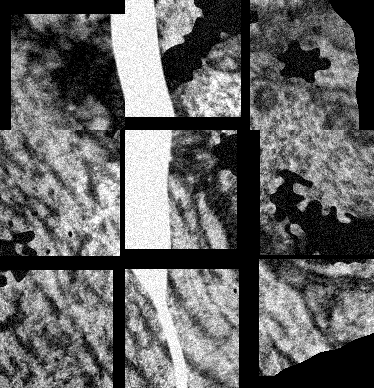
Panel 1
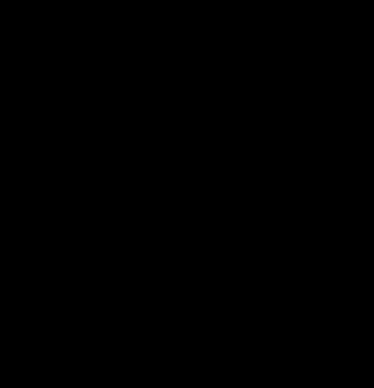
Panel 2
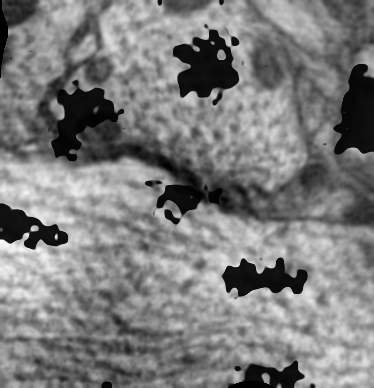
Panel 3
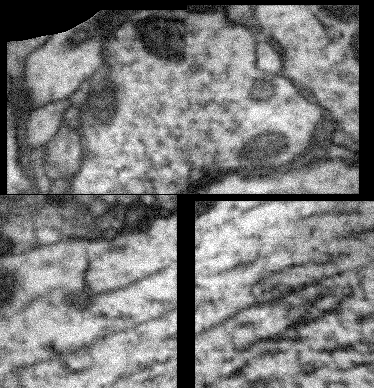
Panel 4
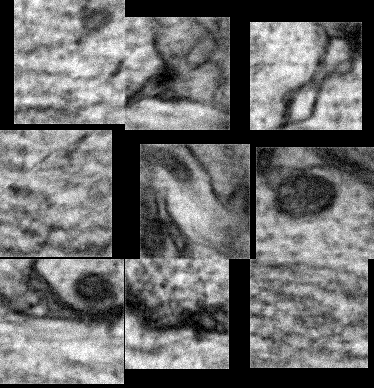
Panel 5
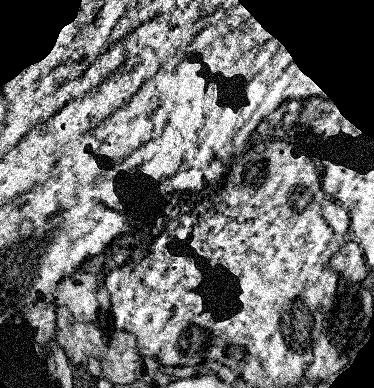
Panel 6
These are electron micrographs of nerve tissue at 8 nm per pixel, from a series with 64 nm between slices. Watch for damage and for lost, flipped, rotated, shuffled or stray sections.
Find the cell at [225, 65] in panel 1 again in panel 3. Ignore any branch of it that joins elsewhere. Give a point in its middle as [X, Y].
[304, 86]

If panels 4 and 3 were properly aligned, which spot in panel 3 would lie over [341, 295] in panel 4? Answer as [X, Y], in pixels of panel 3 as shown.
[56, 282]

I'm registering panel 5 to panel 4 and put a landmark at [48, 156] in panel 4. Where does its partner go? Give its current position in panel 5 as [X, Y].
[187, 32]

